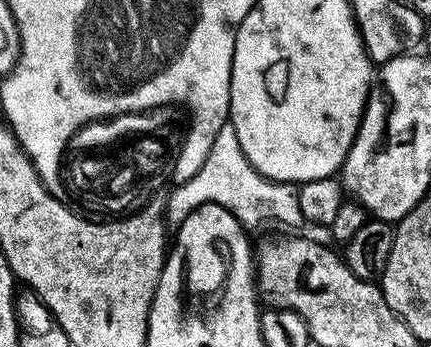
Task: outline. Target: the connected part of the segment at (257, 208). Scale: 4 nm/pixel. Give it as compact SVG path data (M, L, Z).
M230 122L221 126L209 150L209 158L201 162L201 170L197 170L197 174L181 186L172 189L166 200L165 220L171 226L185 222L193 210L206 204L216 204L229 210L229 214L233 214L233 218L237 218L248 230L259 228L262 224L280 224L283 230L295 230L298 224L304 223L296 185L281 184L259 173L249 158L245 158L245 150L241 150L241 142L237 142L237 130L233 130Z

